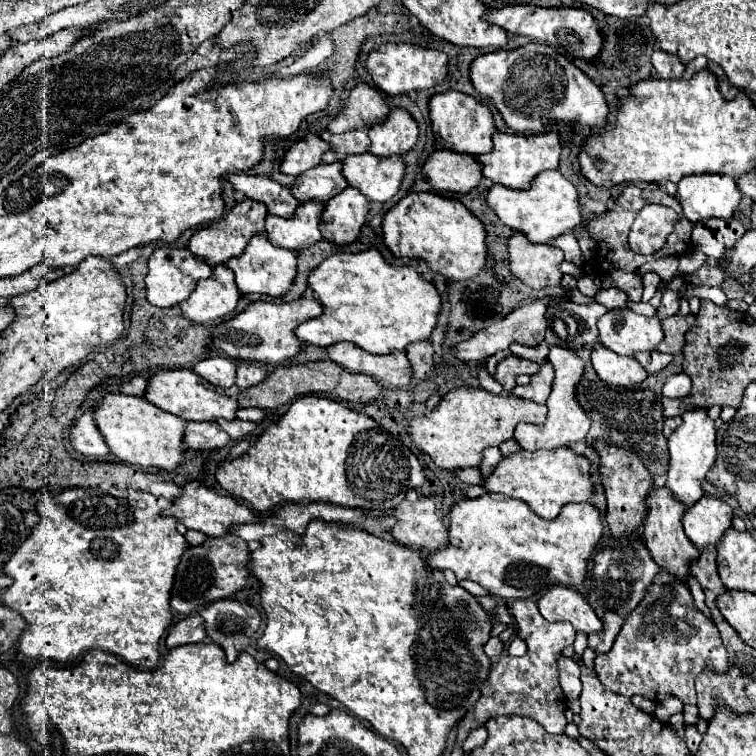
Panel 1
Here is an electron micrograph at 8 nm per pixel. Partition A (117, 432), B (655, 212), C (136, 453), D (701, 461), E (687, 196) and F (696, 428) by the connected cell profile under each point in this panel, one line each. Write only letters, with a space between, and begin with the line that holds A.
A C
B
D F
E

